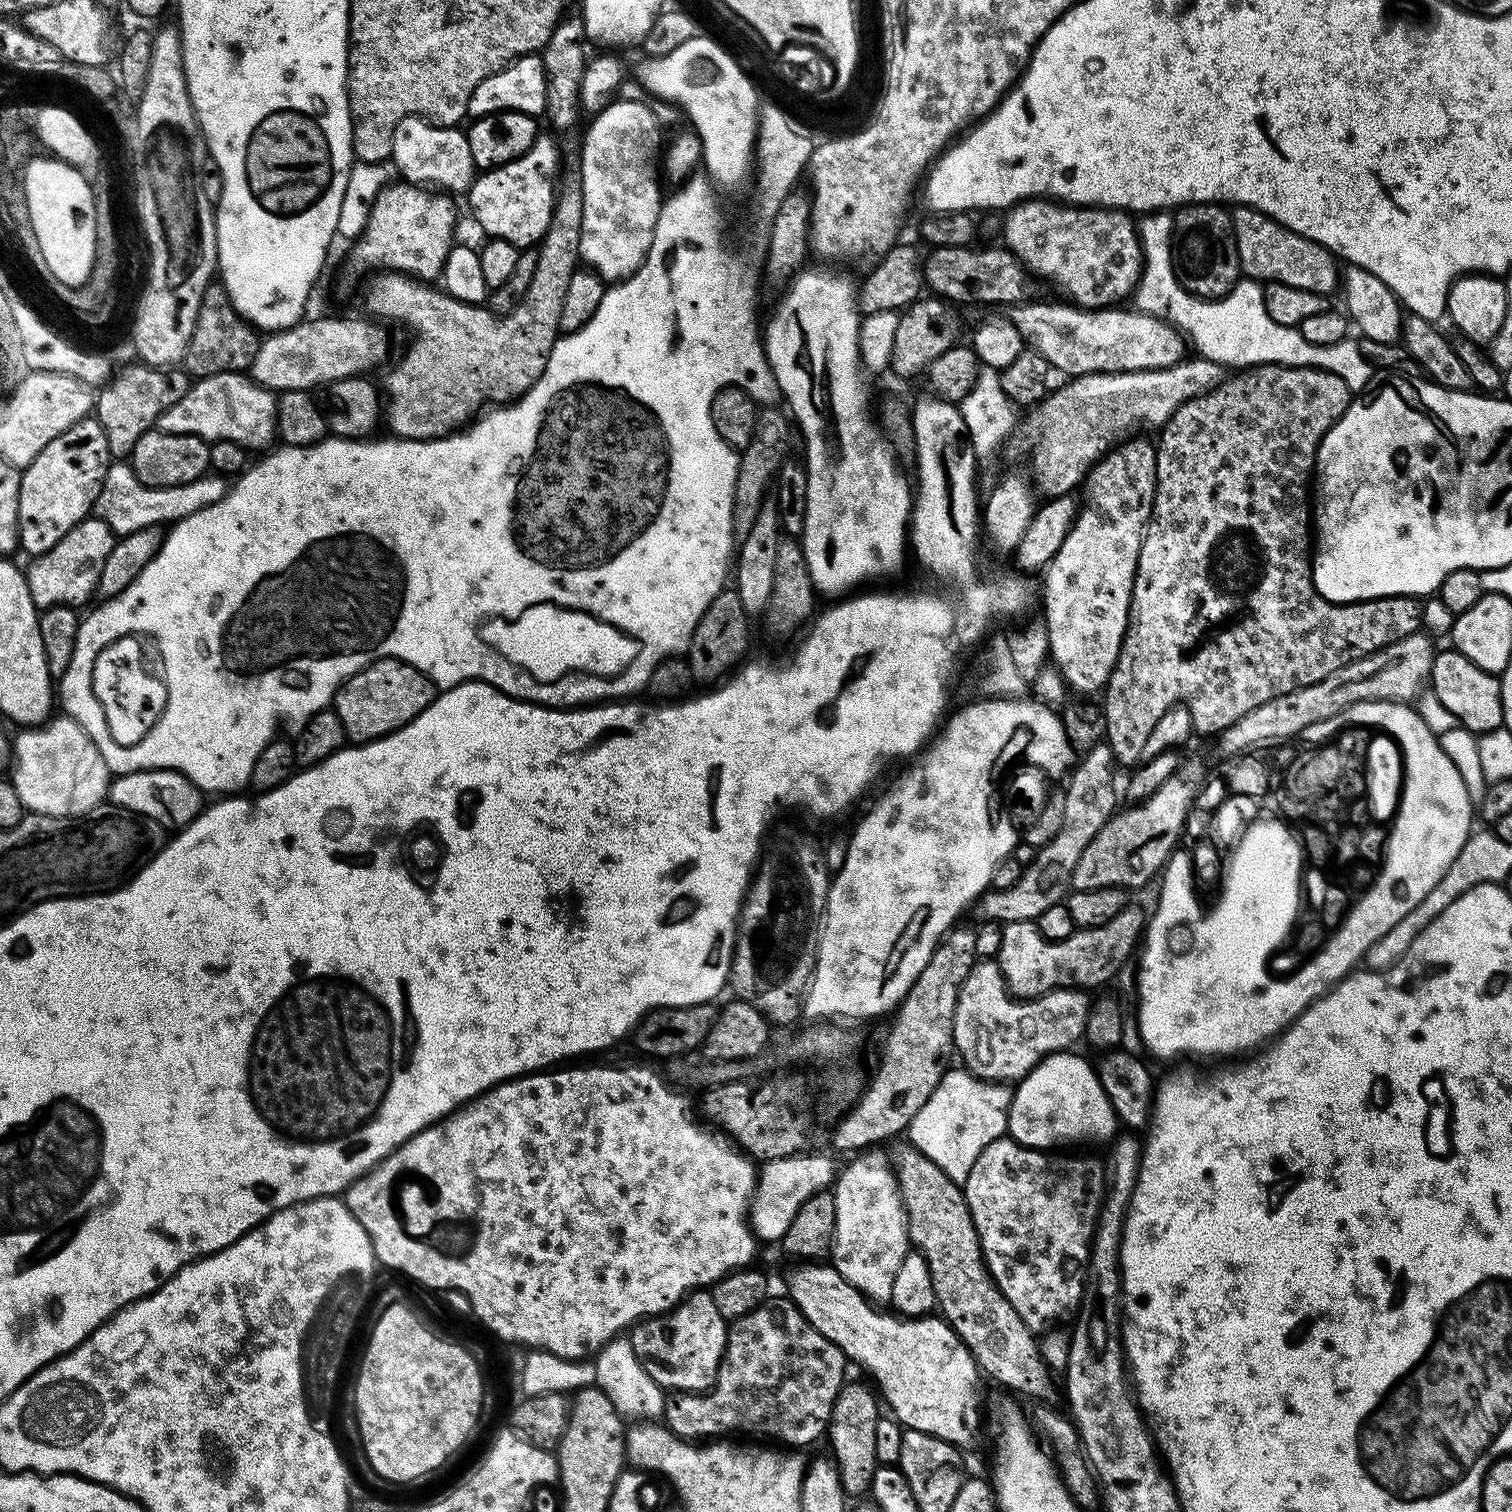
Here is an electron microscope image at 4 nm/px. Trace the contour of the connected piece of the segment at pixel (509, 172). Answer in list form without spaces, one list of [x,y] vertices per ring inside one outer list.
[[[537,135],[535,144],[530,146],[530,150],[526,150],[526,154],[497,168],[481,171],[473,179],[472,187],[466,193],[466,199],[468,199],[469,206],[472,207],[472,216],[476,219],[477,226],[485,232],[483,234],[485,237],[505,240],[521,250],[531,249],[543,240],[556,205],[558,177],[562,171],[560,148],[556,145],[555,140],[557,137],[552,136]]]

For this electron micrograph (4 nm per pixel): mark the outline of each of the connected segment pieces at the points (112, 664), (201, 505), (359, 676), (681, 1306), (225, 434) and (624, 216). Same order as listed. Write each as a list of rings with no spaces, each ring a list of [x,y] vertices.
[[[128,635],[117,637],[104,647],[90,673],[90,683],[95,697],[103,706],[111,738],[124,747],[139,743],[146,726],[155,723],[168,701],[167,683],[161,677],[147,676],[142,666],[142,648],[136,639]]]
[[[109,463],[108,473],[102,482],[102,490],[98,494],[94,505],[94,512],[101,520],[105,520],[108,529],[116,533],[117,537],[129,536],[143,528],[175,525],[188,516],[216,504],[230,491],[230,484],[225,477],[219,474],[205,474],[199,476],[194,482],[186,482],[178,486],[155,488],[143,484],[136,477],[136,471],[131,463]]]
[[[381,658],[372,661],[340,685],[334,697],[334,711],[345,733],[351,739],[353,736],[353,741],[367,742],[408,724],[419,712],[430,707],[437,695],[437,685],[425,672],[419,672],[405,660]]]
[[[697,1290],[663,1316],[637,1323],[630,1332],[630,1345],[650,1378],[662,1389],[673,1393],[703,1394],[716,1383],[716,1372],[728,1349],[729,1327],[729,1321],[718,1314],[711,1291]]]
[[[238,372],[214,374],[197,379],[182,398],[172,402],[172,405],[161,414],[158,428],[161,432],[169,432],[175,436],[200,436],[209,442],[213,440],[229,440],[238,442],[246,450],[252,448],[267,449],[273,439],[277,439],[276,431],[276,402],[278,396],[270,388],[263,388],[261,384]]]
[[[613,99],[611,104],[607,104],[602,111],[595,113],[591,117],[592,120],[588,124],[588,129],[584,132],[584,149],[580,152],[578,163],[580,166],[580,181],[582,182],[582,194],[584,201],[582,202],[582,238],[580,239],[580,258],[581,261],[591,271],[595,272],[601,280],[605,282],[619,282],[627,280],[642,266],[642,262],[646,258],[646,254],[650,250],[650,242],[654,242],[654,226],[660,217],[660,206],[662,203],[662,195],[660,196],[660,188],[656,185],[656,170],[658,174],[658,161],[662,156],[662,140],[660,144],[660,124],[656,121],[656,116],[643,104],[640,100],[620,100]]]

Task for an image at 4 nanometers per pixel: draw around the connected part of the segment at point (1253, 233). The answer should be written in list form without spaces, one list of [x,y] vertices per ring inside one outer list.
[[[1236,206],[1231,209],[1234,242],[1238,250],[1241,273],[1249,280],[1294,286],[1320,296],[1331,297],[1342,280],[1337,257],[1310,238],[1302,238],[1256,208]]]

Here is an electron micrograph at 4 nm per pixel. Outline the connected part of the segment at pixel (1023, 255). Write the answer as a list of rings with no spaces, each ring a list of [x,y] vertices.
[[[1033,198],[1013,204],[1003,216],[1003,247],[1014,253],[1033,277],[1041,276],[1064,295],[1061,297],[1081,309],[1099,310],[1119,305],[1124,302],[1120,300],[1126,299],[1132,288],[1134,292],[1140,283],[1140,274],[1144,271],[1144,249],[1140,246],[1138,224],[1129,213],[1121,212],[1119,208],[1065,206],[1047,198]]]

